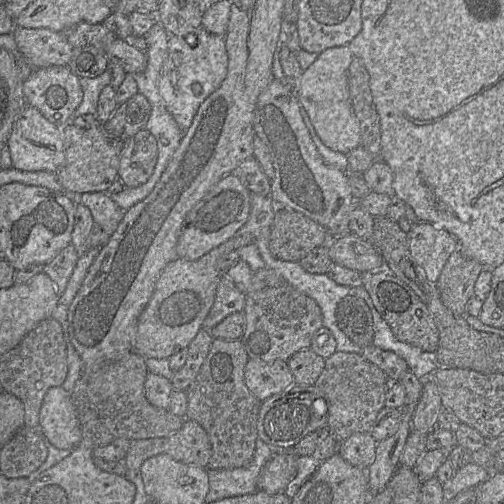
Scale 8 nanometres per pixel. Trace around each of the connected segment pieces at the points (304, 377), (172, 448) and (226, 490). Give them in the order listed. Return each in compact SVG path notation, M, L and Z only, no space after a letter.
M308 348L294 353L287 363L295 384L315 385L324 369L325 359Z
M186 418L177 432L165 438L164 453L184 464L207 469L212 446L204 428Z
M258 437L254 457L248 465L234 469L207 470L209 491L205 503L258 491L259 475L273 453L274 449Z

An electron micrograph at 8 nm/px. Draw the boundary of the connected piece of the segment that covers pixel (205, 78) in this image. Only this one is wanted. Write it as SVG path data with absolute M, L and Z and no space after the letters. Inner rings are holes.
M203 26L195 32L195 35L196 46L190 46L183 37L169 35L167 57L159 82L159 92L164 104L183 132L190 127L200 104L220 87L228 73L225 36L212 34ZM193 83L202 86L199 95L192 93Z

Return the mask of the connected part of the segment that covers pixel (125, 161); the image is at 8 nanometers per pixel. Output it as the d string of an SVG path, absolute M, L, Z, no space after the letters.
M143 128L124 141L118 177L126 187L143 185L152 175L157 159L157 140Z

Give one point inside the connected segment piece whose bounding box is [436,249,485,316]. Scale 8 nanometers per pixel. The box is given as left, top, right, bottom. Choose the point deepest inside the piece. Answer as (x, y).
(456, 282)

